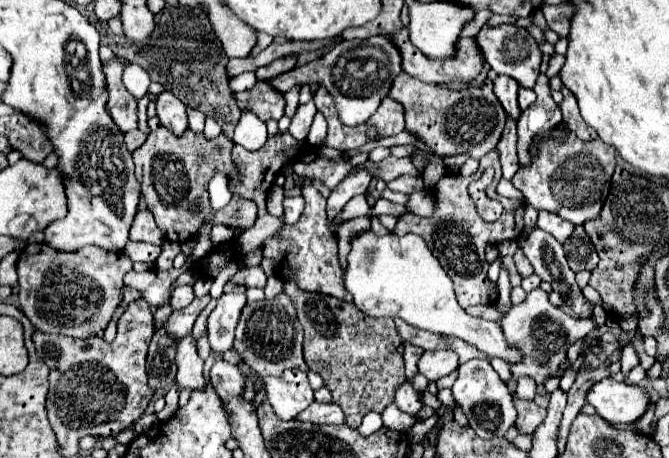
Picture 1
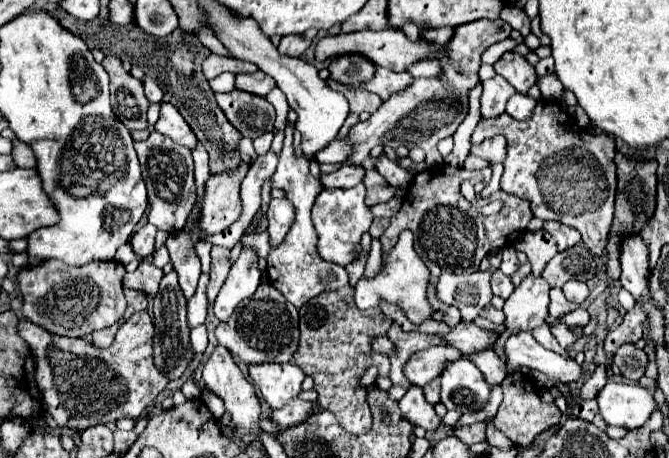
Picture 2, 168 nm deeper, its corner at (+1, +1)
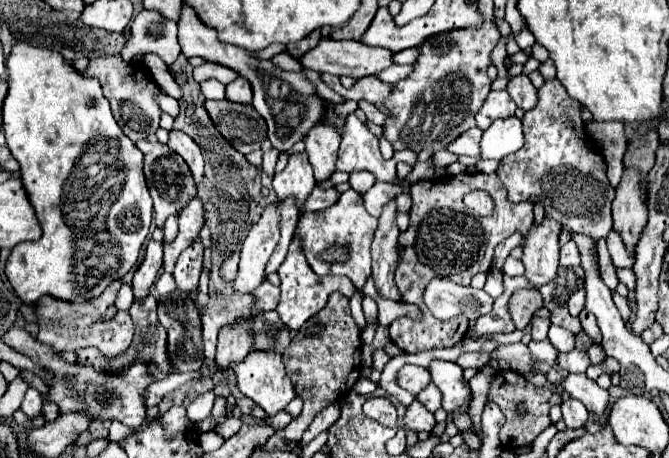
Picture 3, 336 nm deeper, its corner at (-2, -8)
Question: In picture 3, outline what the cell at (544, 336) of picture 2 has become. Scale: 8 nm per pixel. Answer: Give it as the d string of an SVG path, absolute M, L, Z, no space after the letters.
M544 318L532 320L532 340L536 340L536 342L544 340L548 334L548 328L550 328L550 320L544 320Z

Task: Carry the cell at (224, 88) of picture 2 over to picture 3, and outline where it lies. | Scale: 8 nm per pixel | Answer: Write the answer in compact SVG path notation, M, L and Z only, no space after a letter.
M206 80L200 84L202 86L202 94L208 98L208 100L222 100L224 98L224 84L220 84L218 80Z

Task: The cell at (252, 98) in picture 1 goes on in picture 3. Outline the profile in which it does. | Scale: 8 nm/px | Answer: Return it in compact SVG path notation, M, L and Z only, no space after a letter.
M206 100L206 110L220 134L242 154L260 150L266 140L266 122L248 104L234 104L230 100Z

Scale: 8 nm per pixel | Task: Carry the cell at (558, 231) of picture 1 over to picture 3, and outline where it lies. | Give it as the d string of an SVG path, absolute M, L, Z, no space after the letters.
M574 240L566 242L560 248L560 266L566 266L566 268L580 266L580 254L578 254L578 246L574 246Z

